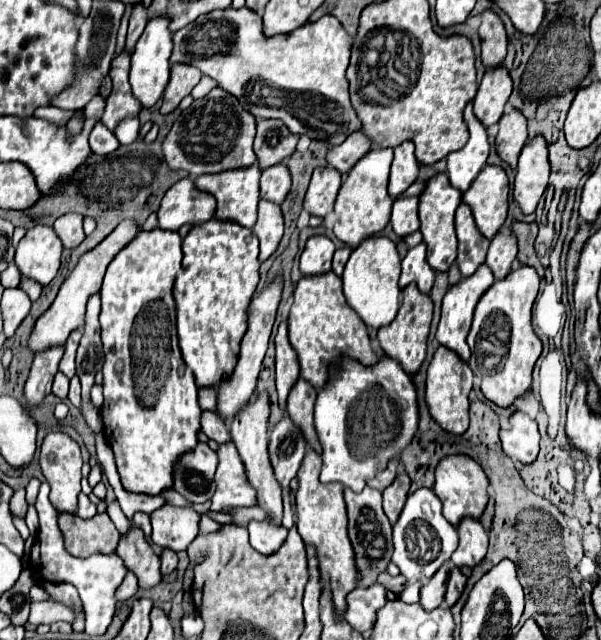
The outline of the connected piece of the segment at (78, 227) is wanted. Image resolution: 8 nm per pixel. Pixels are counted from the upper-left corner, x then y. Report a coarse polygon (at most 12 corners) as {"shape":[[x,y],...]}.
{"shape":[[61,215],[53,229],[65,249],[85,239],[83,215]]}

